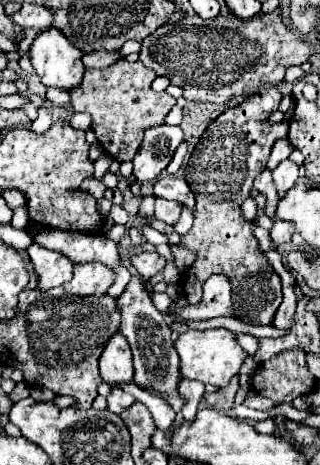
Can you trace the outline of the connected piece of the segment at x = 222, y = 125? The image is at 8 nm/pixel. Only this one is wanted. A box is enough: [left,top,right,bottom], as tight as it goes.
[179,86,288,326]

